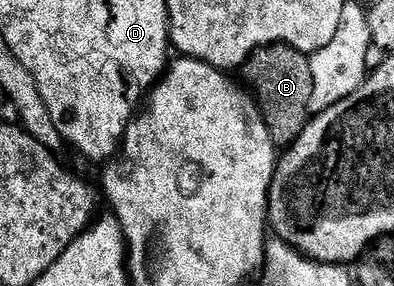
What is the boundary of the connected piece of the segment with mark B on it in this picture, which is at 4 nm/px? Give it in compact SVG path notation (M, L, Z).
M292 43L262 45L249 55L242 66L242 72L248 76L247 84L258 94L273 134L280 139L295 139L308 126L312 113L311 96L315 79L309 54Z

